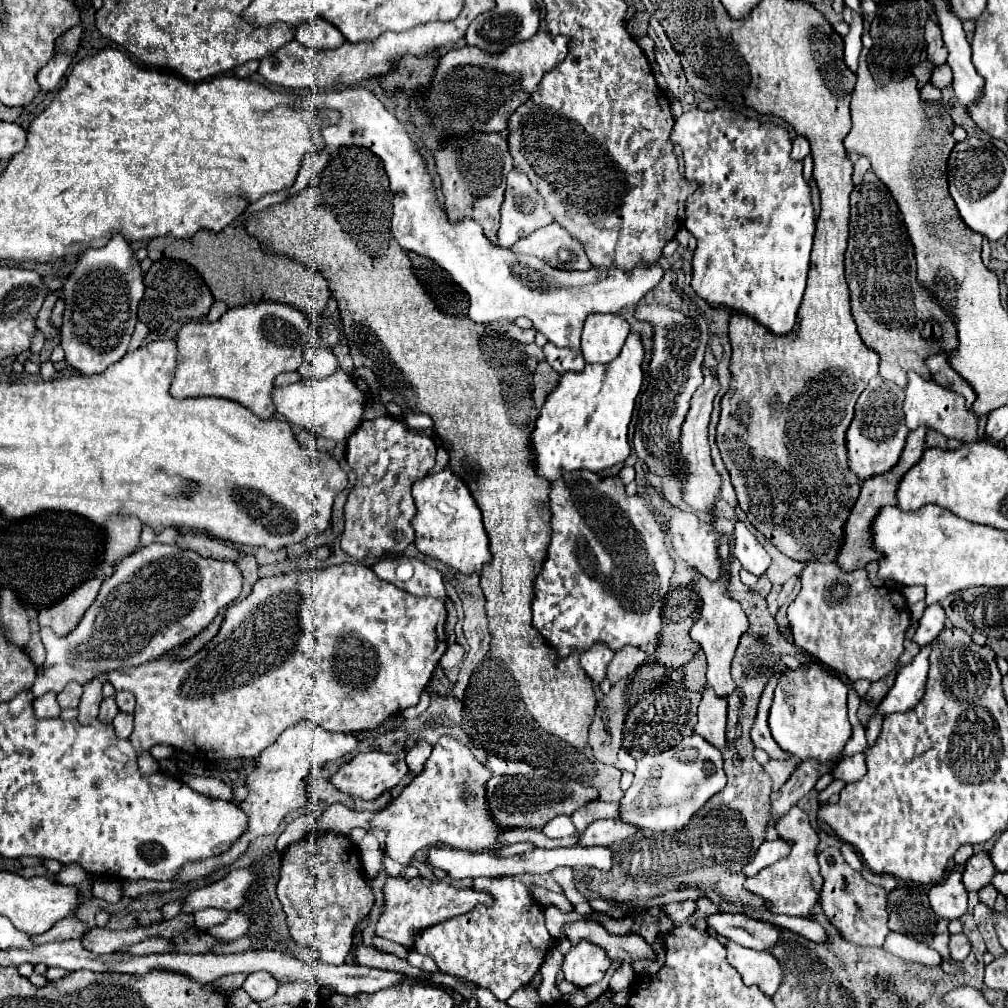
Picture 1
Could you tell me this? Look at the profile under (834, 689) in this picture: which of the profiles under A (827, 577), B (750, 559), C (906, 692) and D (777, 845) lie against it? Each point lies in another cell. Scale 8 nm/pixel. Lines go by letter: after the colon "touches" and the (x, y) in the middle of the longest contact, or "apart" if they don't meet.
A: touches (848, 718)
B: apart
C: apart
D: apart

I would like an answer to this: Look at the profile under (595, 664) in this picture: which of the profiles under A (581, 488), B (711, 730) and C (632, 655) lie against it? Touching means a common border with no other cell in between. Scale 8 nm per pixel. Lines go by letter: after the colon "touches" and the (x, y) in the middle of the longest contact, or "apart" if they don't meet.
A: touches (595, 645)
B: apart
C: touches (608, 664)

